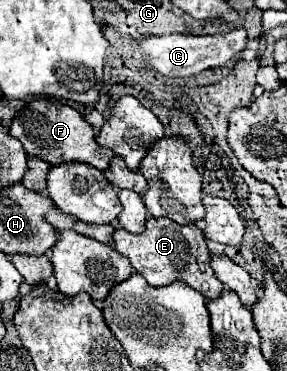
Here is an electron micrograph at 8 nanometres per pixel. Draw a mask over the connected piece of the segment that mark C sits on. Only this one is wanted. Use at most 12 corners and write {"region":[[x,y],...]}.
{"region":[[246,29],[138,41],[166,77],[226,65],[246,49]]}

